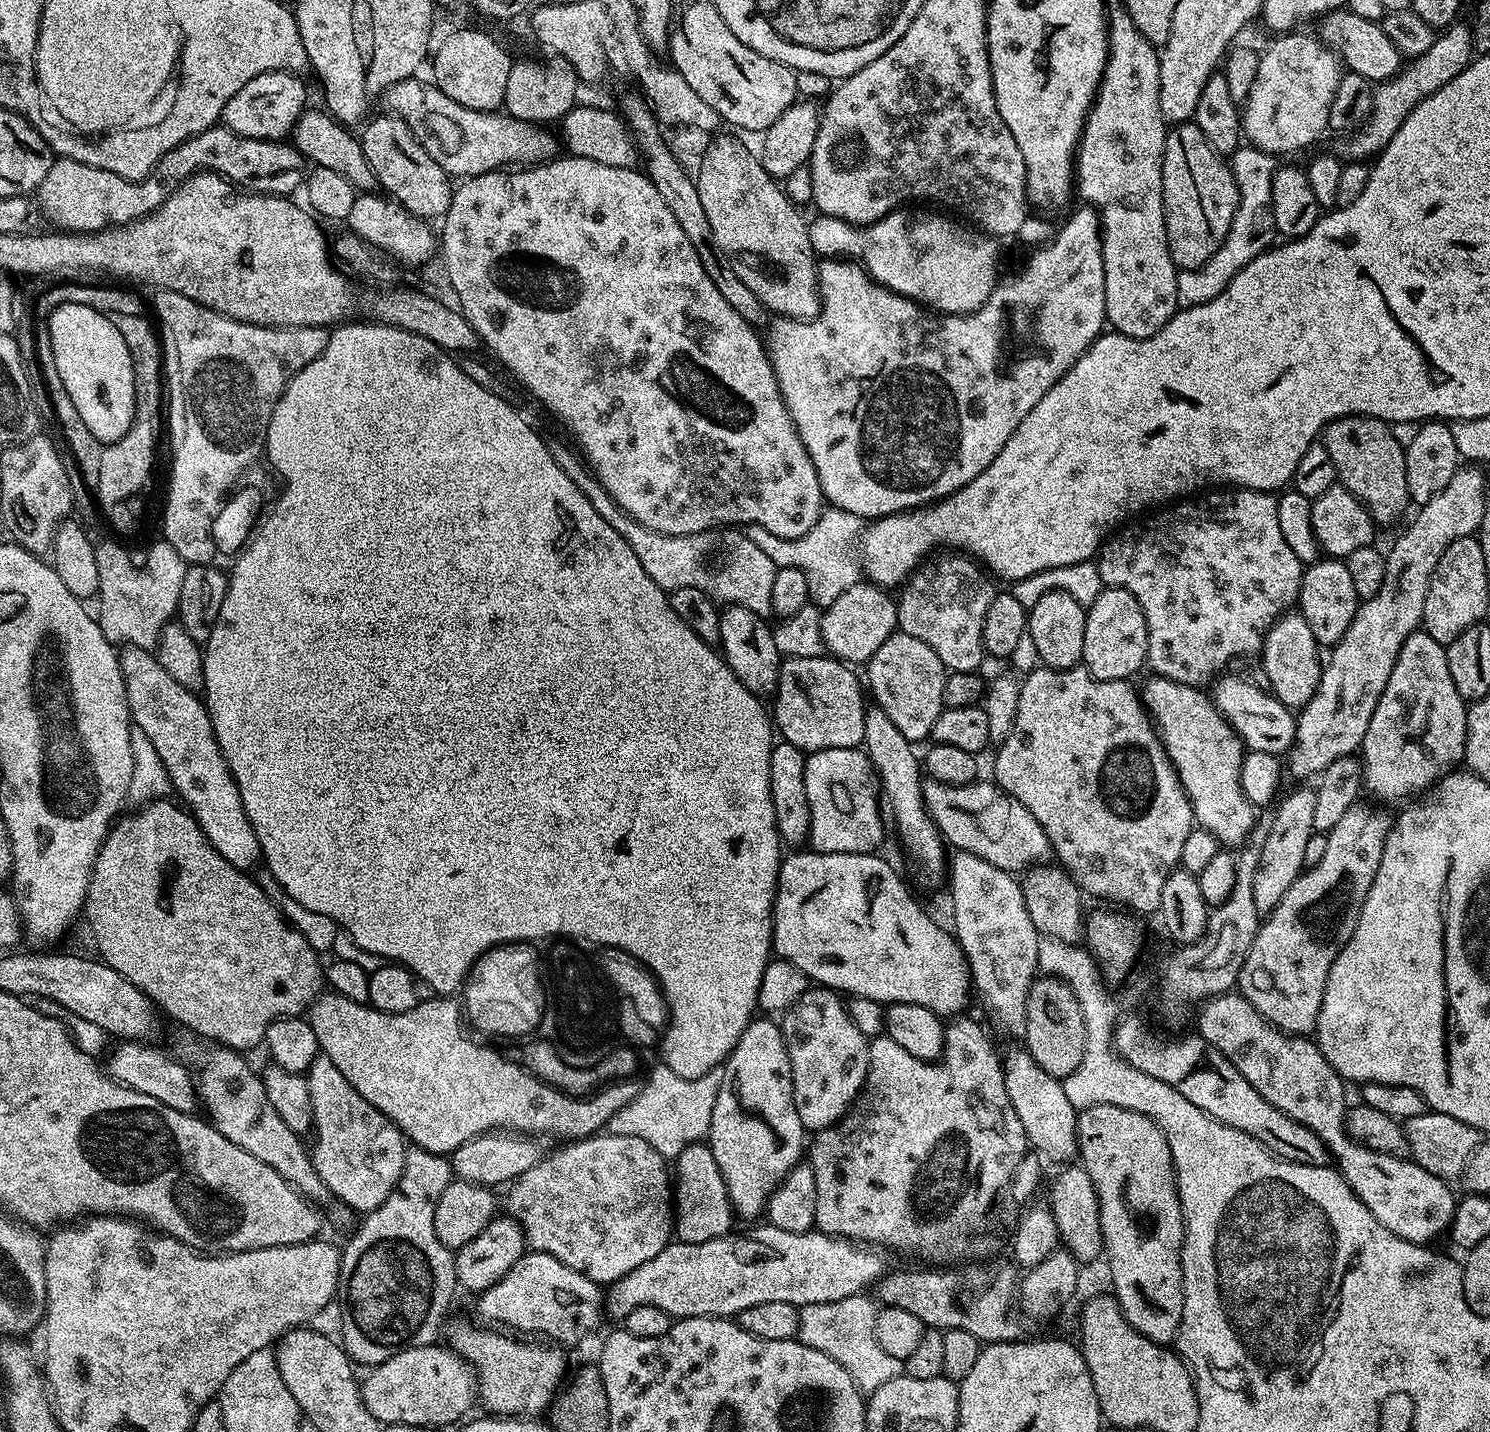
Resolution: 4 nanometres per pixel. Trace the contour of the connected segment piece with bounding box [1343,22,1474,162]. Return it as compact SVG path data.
M1457 22L1449 24L1437 35L1434 46L1426 50L1426 54L1409 59L1400 71L1390 80L1381 80L1375 85L1372 93L1372 115L1364 121L1355 134L1347 137L1343 155L1349 161L1360 162L1365 158L1378 154L1398 134L1398 126L1406 122L1406 118L1414 110L1414 106L1426 99L1434 90L1438 90L1450 78L1462 74L1462 70L1469 64L1474 56L1471 27L1467 23Z

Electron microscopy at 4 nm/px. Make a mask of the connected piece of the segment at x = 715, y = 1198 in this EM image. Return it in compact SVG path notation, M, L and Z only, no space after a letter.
M705 1143L691 1144L674 1164L674 1234L684 1244L725 1236L736 1222L724 1176Z

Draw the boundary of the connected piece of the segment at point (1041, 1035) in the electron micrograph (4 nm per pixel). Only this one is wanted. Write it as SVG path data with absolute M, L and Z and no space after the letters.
M1041 975L1033 982L1026 1002L1026 1030L1022 1044L1046 1074L1063 1078L1078 1070L1082 1050L1086 1050L1086 1022L1078 998L1074 998L1070 986L1057 976Z

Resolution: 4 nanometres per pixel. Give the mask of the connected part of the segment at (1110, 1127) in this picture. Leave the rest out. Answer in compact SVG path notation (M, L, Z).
M1095 1104L1083 1109L1076 1118L1076 1147L1078 1149L1078 1160L1090 1174L1090 1182L1094 1182L1094 1190L1098 1198L1098 1210L1100 1211L1100 1229L1104 1239L1103 1255L1108 1256L1108 1272L1112 1275L1112 1288L1116 1300L1120 1303L1120 1312L1126 1318L1138 1334L1150 1338L1155 1344L1171 1345L1180 1335L1180 1323L1182 1322L1182 1306L1184 1305L1184 1275L1182 1274L1182 1262L1180 1251L1184 1245L1184 1215L1176 1189L1176 1171L1172 1165L1172 1151L1166 1142L1166 1136L1162 1130L1146 1114L1138 1114L1134 1110L1126 1110L1122 1106L1110 1106L1109 1104Z

